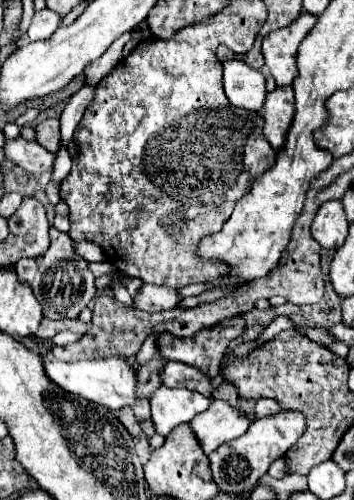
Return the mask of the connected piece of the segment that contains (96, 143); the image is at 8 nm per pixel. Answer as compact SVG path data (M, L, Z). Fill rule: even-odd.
M205 21L195 27L181 29L169 41L163 41L157 37L149 37L149 39L141 41L131 51L129 57L121 59L119 65L105 79L101 79L101 83L97 85L97 91L95 91L95 99L85 109L85 115L75 131L75 137L81 145L81 153L73 165L73 171L61 183L61 199L69 207L69 221L71 221L69 237L73 241L91 241L91 243L99 245L105 253L105 259L109 263L113 263L113 267L119 273L123 273L127 277L139 277L143 283L169 285L169 287L181 289L191 283L207 283L207 281L215 281L215 279L223 277L227 273L227 263L219 263L215 259L209 259L209 261L199 259L199 255L197 255L199 241L207 235L213 235L215 231L219 231L223 227L223 223L231 217L233 205L243 195L247 195L247 191L251 191L255 179L259 175L263 175L271 165L275 165L275 159L277 159L277 151L273 151L273 147L267 143L267 139L261 133L263 117L255 111L237 109L227 101L227 97L223 93L223 83L221 83L223 65L215 57L215 49L219 47L219 37L211 31L213 31L211 23Z

